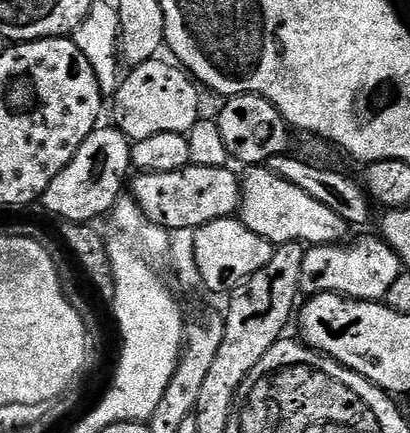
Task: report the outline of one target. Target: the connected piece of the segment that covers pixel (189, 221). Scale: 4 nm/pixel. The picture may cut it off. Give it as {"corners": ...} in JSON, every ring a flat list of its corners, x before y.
{"corners":[[190,165,177,172,139,174,136,179,133,197,141,212,168,232,194,232,218,218,230,218,238,211,241,201,240,175,235,175,227,166,201,168]]}

